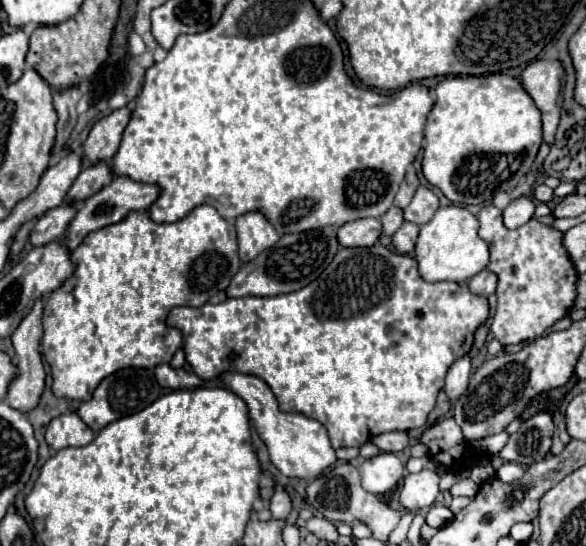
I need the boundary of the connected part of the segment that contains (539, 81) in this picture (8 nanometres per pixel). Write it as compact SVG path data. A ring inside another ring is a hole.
M533 60L521 72L519 80L527 94L533 98L535 106L541 110L543 122L543 142L553 144L555 130L559 124L559 92L561 92L563 68L557 60Z

